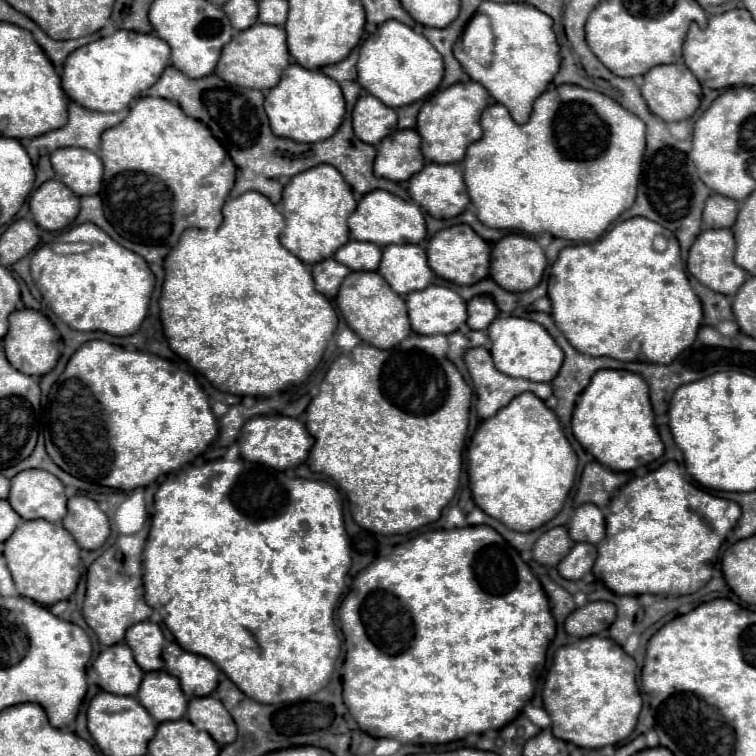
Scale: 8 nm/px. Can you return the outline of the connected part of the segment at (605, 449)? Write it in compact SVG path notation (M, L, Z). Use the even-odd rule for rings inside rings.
M597 371L577 399L571 425L575 439L583 449L611 471L635 471L665 453L665 445L655 429L649 387L641 375L631 371Z

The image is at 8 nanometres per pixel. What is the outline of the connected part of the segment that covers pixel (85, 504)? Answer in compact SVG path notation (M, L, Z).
M75 495L69 499L63 527L75 537L79 547L89 551L99 549L111 533L107 515L99 509L97 501L85 495Z

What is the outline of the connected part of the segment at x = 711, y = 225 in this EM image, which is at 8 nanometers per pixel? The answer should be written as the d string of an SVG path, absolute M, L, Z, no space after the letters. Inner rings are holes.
M713 193L713 195L705 201L703 225L705 225L707 229L719 229L719 227L727 227L727 229L729 229L729 227L735 225L737 211L739 211L737 201Z

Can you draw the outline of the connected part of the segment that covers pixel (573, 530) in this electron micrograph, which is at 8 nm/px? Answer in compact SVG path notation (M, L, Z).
M585 503L577 507L569 525L569 535L573 541L583 541L593 545L599 543L605 537L603 511L593 503Z

